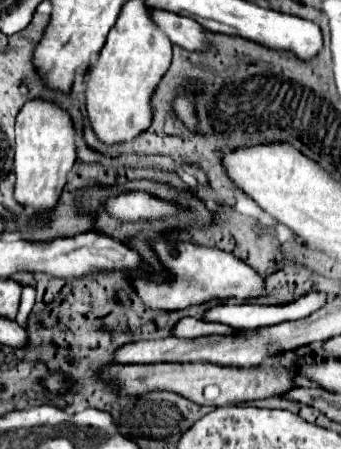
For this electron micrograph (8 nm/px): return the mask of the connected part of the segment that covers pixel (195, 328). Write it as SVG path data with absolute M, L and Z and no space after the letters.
M183 318L181 322L177 322L175 330L171 336L177 336L177 338L201 338L201 336L209 336L209 334L233 334L235 330L225 326L225 324L219 324L219 322L201 322L197 318Z

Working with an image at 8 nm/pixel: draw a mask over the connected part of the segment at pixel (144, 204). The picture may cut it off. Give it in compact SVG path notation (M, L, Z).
M127 192L107 202L107 210L119 220L155 220L163 216L177 216L179 210L173 204L167 204L159 198L153 198L145 192Z

